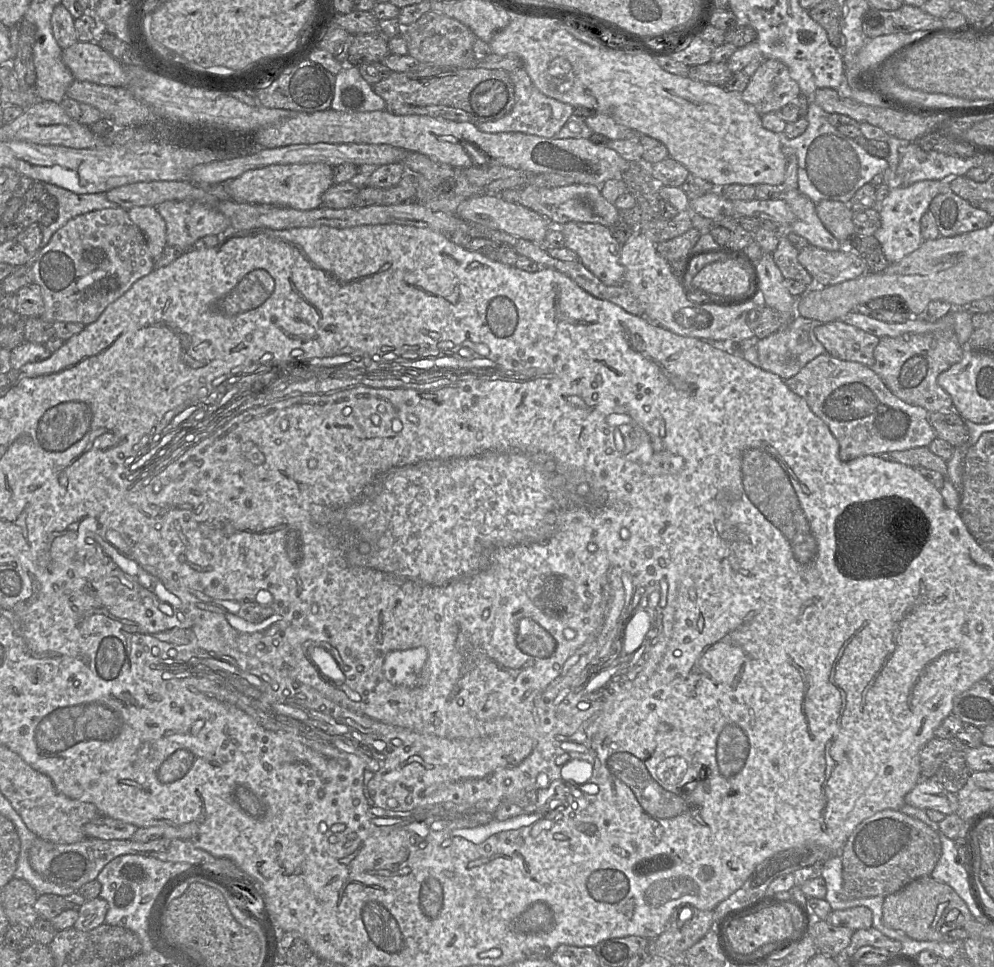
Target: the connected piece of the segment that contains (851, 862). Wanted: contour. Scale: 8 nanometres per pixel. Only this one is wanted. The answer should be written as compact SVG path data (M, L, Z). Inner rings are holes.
M885 809L860 822L842 850L843 894L849 899L886 897L913 880L930 876L942 854L939 836L924 822Z

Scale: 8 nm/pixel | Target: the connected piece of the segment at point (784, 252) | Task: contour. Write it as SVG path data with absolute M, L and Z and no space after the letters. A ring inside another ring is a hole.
M783 233L776 250L772 253L772 257L785 279L793 279L808 287L813 287L813 277L798 261L798 253L799 251Z

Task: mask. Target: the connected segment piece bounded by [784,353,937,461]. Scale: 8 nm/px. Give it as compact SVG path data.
M825 353L815 357L800 372L784 382L792 392L802 397L812 412L828 426L839 443L839 458L842 461L915 447L928 447L937 437L928 421L929 412L926 409L896 397L872 368L861 363L840 360Z

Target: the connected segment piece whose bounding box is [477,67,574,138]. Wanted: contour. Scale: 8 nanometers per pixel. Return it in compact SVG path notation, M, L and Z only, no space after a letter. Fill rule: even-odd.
M524 67L514 69L510 74L514 86L515 104L512 110L495 121L477 124L485 133L522 132L545 138L553 138L574 113L574 107L543 94L532 82Z

